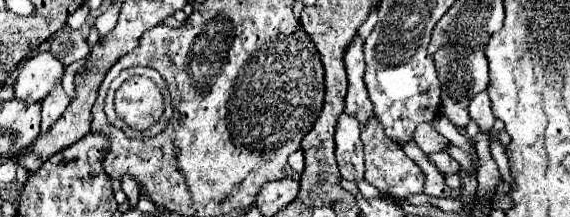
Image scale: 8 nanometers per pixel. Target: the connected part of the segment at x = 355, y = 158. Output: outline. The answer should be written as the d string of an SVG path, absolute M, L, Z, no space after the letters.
M345 111L339 115L335 127L335 155L343 179L355 183L363 179L363 147L359 139L359 121Z

